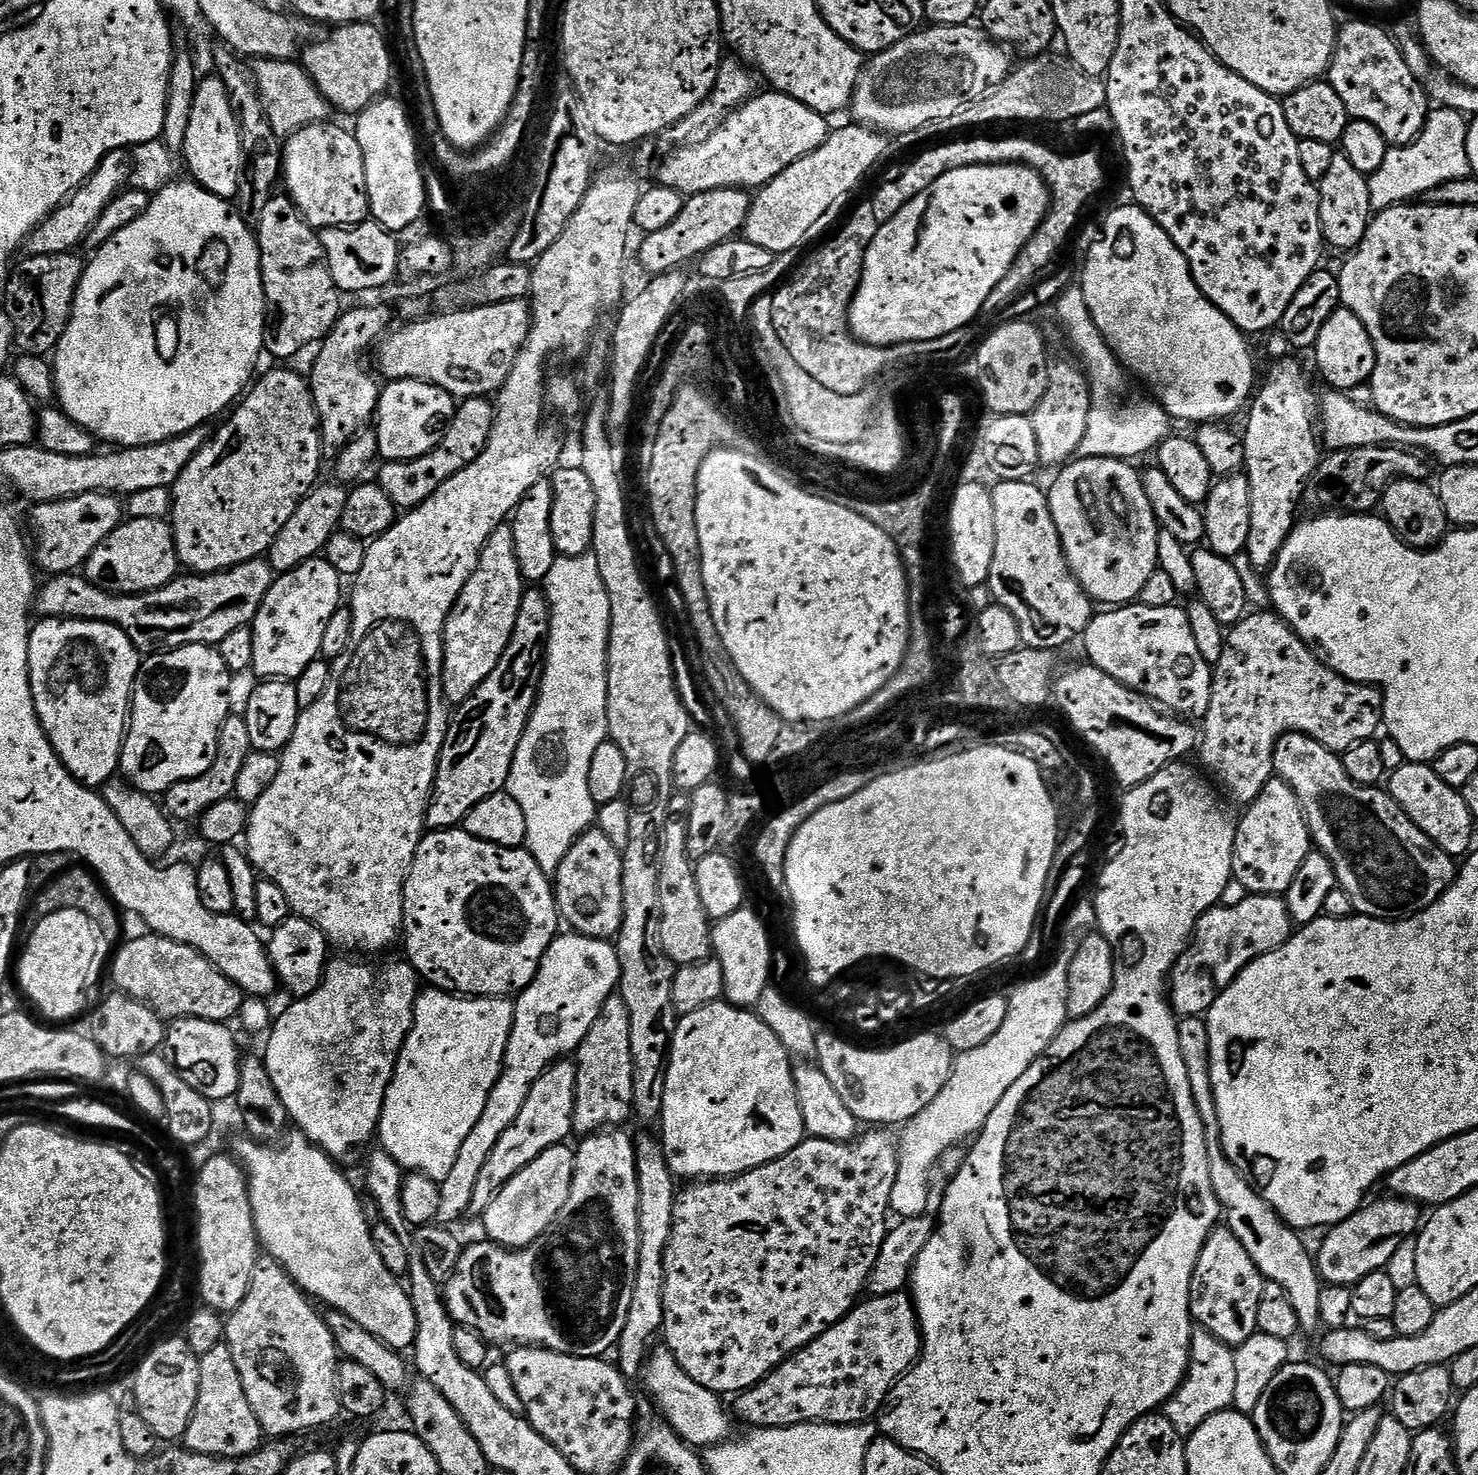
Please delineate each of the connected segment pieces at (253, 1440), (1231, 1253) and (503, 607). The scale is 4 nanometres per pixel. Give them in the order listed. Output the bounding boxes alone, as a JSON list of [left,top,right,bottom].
[[183,1342,265,1458],[1192,1226,1264,1350],[442,522,526,705]]

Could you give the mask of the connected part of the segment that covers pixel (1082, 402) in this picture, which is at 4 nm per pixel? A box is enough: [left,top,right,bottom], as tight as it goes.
[1030,359,1092,466]

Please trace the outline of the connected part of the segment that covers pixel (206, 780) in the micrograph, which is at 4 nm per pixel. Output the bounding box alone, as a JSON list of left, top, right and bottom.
[162,714,253,822]

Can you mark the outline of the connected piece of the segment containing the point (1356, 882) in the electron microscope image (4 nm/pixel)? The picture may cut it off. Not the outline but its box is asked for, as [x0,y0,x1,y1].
[1270,732,1458,920]

